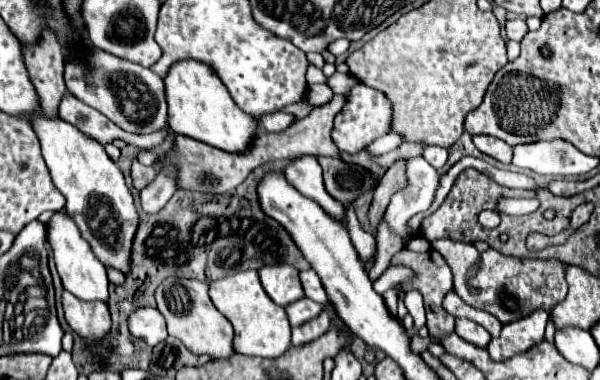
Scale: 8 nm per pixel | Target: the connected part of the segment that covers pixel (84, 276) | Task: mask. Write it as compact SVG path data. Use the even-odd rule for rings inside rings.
M57 212L51 216L51 220L47 222L47 242L51 246L63 288L81 300L105 300L107 302L107 298L109 298L109 294L107 294L107 282L109 282L107 270L93 256L89 244L83 240L77 224L67 214Z

